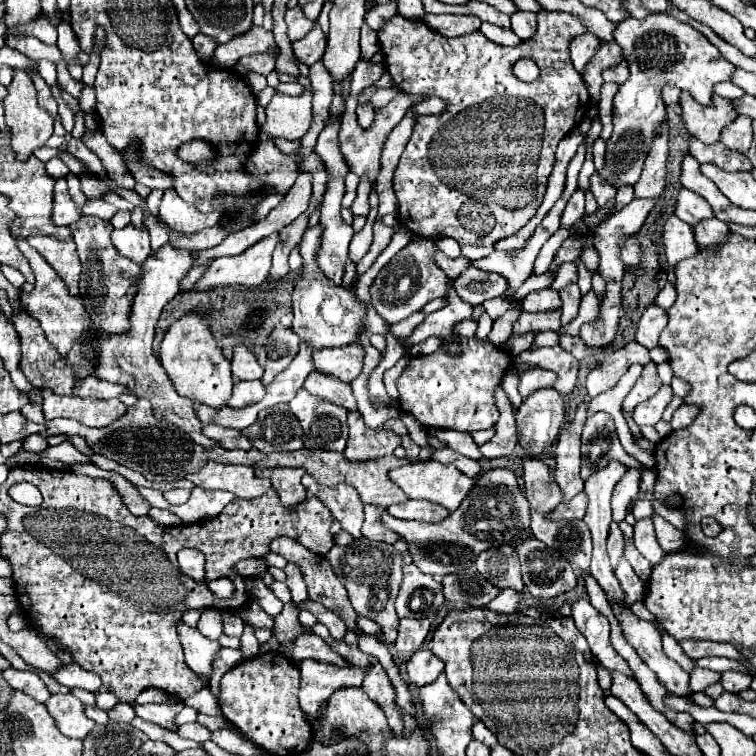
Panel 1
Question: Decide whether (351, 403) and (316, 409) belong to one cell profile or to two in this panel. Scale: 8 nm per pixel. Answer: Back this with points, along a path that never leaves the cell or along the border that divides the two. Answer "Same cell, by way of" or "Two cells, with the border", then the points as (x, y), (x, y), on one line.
Two cells, with the border (303, 387), (313, 396), (323, 399), (326, 403), (346, 408), (348, 412)

